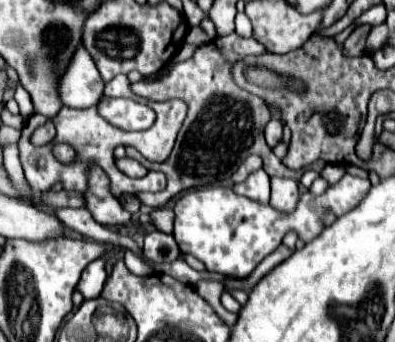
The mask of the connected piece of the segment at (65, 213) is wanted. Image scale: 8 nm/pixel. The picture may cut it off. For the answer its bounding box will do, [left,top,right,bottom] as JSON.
[55,209,143,259]

